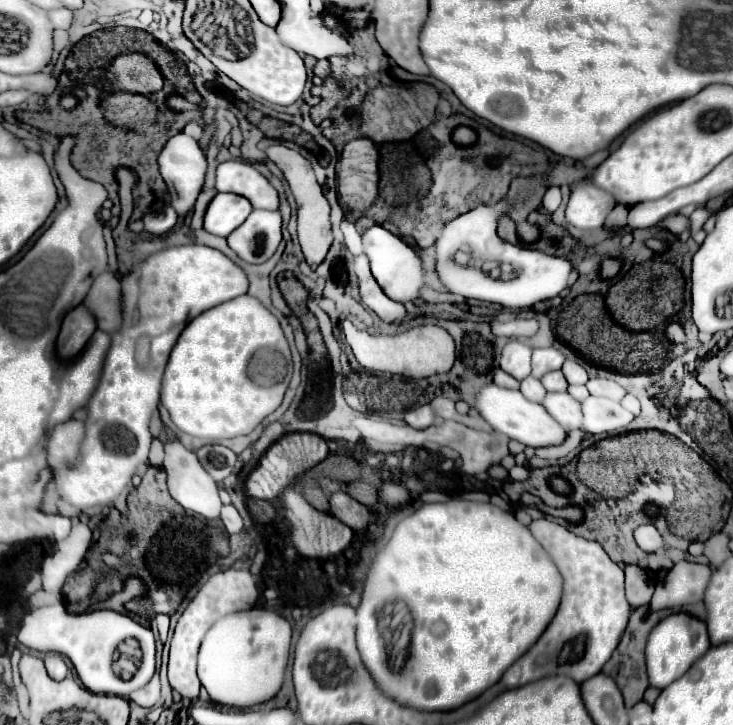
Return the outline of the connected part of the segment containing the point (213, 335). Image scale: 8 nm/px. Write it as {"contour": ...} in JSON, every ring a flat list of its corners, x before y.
{"contour":[[243,294,205,310,181,332,163,372,161,404,167,408,173,424,189,436,207,440,235,438,249,434,263,418,279,408,289,378,291,352,277,318,257,298]]}

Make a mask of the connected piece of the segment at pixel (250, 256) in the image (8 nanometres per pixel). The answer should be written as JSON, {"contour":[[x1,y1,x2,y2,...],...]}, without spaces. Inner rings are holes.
{"contour":[[253,210,251,216,227,236,229,248,249,264,267,262,281,240,281,216,273,210]]}

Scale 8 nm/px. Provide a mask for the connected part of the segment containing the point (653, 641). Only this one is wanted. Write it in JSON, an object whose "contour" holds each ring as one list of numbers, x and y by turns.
{"contour":[[679,612,679,614,669,614,663,618,647,636,645,644,645,664,647,664,647,676,649,676,649,686,653,688,665,688,679,676,683,676,689,666,701,658,707,648,709,648,709,636,707,636,707,626,703,620]]}

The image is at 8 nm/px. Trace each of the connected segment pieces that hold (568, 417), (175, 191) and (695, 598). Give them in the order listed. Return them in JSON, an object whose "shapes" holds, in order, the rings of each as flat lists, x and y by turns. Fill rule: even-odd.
{"shapes":[[[549,392,543,398,543,406,563,428,581,428,581,406,567,392]],[[177,134,173,138,169,138,163,146,163,150,159,152,157,158,157,166,159,166,159,174,167,184,169,196,171,196,171,206,179,212,179,214,189,214,193,210,195,198,199,194,199,190,203,188,203,176,205,176,205,156,203,150,199,148,197,140,185,134]],[[679,562,667,572,665,580,655,588,649,606,653,610,663,610,671,606,701,602,709,576,711,568,707,564]]]}

